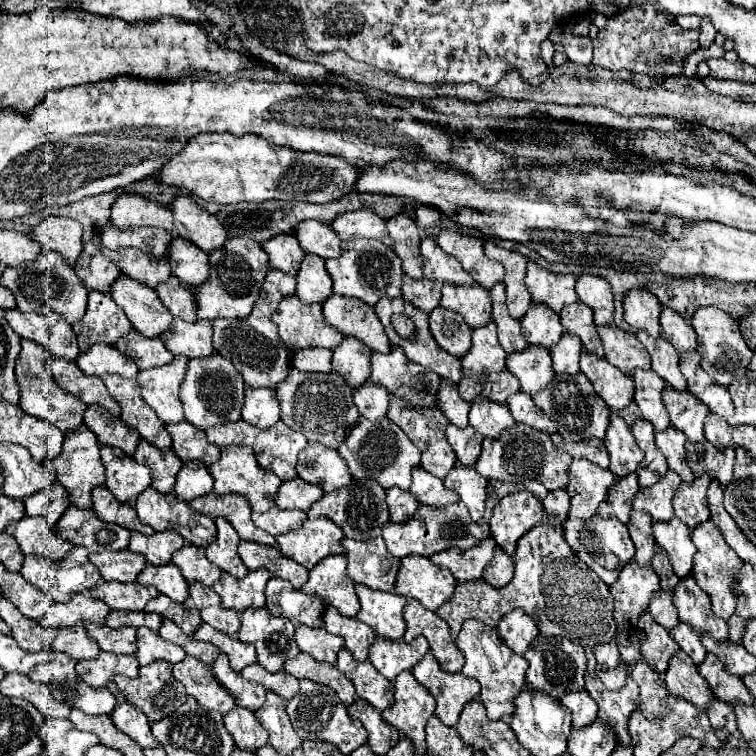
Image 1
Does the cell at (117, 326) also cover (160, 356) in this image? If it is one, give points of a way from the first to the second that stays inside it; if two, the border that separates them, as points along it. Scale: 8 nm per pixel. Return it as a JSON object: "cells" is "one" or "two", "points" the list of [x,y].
{"cells":"two","points":[[114,345],[121,337],[123,337],[123,335],[127,335],[127,333],[131,331],[132,328]]}

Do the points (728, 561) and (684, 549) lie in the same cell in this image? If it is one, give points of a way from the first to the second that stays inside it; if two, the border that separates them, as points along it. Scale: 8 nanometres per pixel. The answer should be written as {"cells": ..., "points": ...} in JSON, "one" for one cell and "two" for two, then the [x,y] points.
{"cells":"two","points":[[692,530],[691,539],[696,547],[692,572]]}

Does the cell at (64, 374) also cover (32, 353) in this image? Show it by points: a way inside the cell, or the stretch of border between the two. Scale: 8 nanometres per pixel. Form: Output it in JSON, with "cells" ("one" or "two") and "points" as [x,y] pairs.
{"cells":"two","points":[[50,354],[48,356],[48,366],[54,375],[55,381],[65,391],[70,391],[88,406]]}

